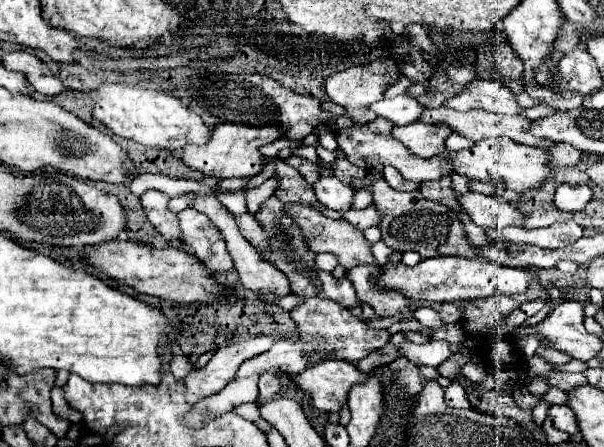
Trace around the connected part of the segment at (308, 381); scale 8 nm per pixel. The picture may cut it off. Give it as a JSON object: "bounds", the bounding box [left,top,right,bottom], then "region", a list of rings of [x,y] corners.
{"bounds":[287,359,365,413],"region":[[[327,359],[311,365],[309,371],[287,377],[313,399],[317,409],[331,413],[339,411],[341,403],[347,401],[347,389],[355,381],[363,381],[365,373],[343,359]]]}

